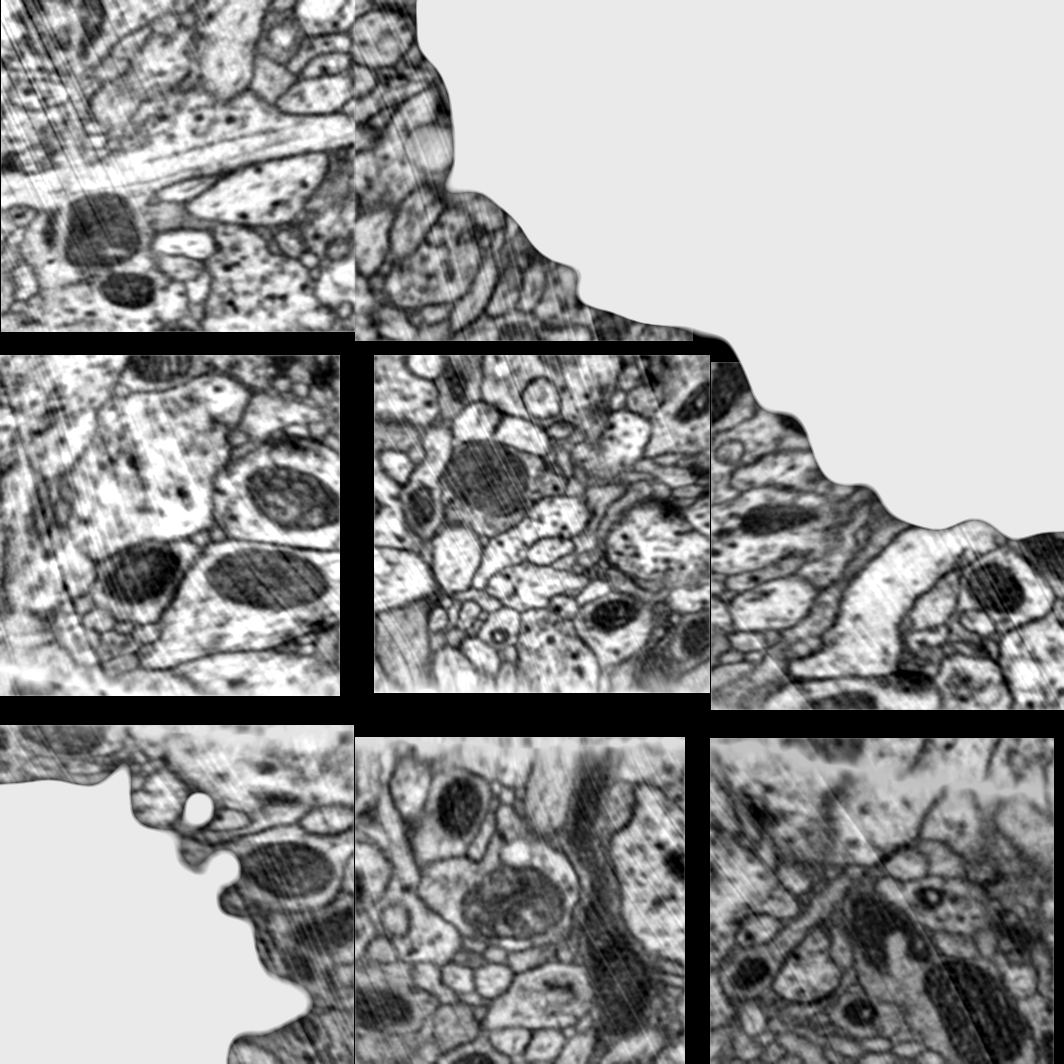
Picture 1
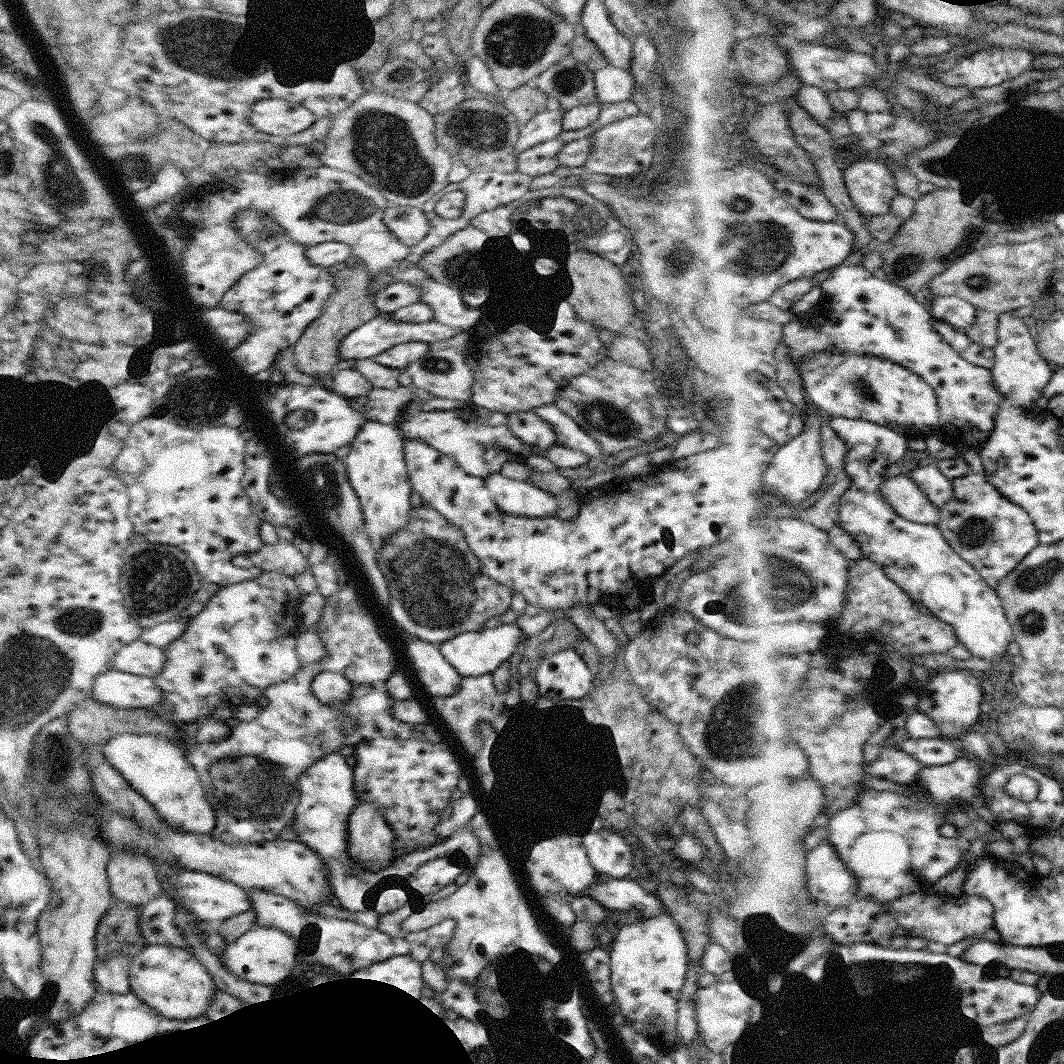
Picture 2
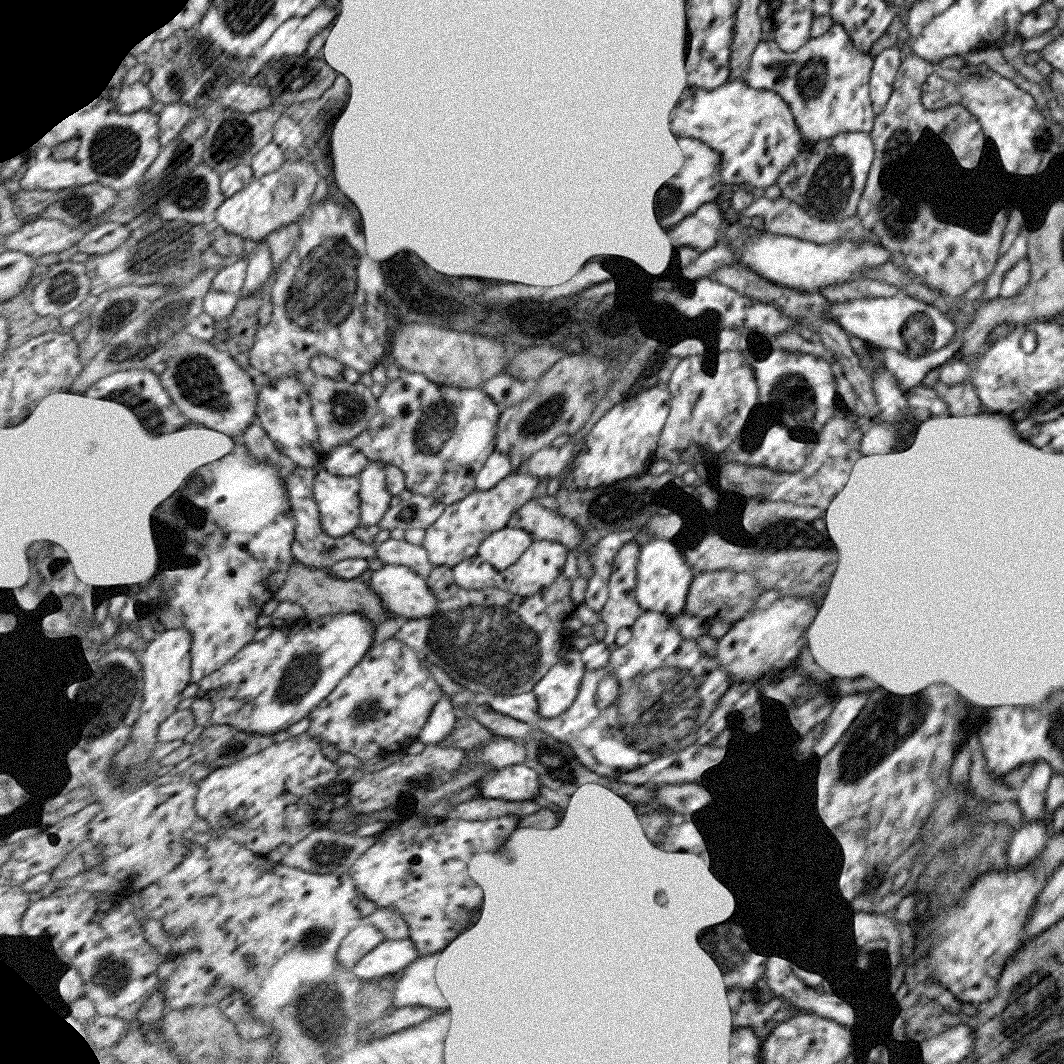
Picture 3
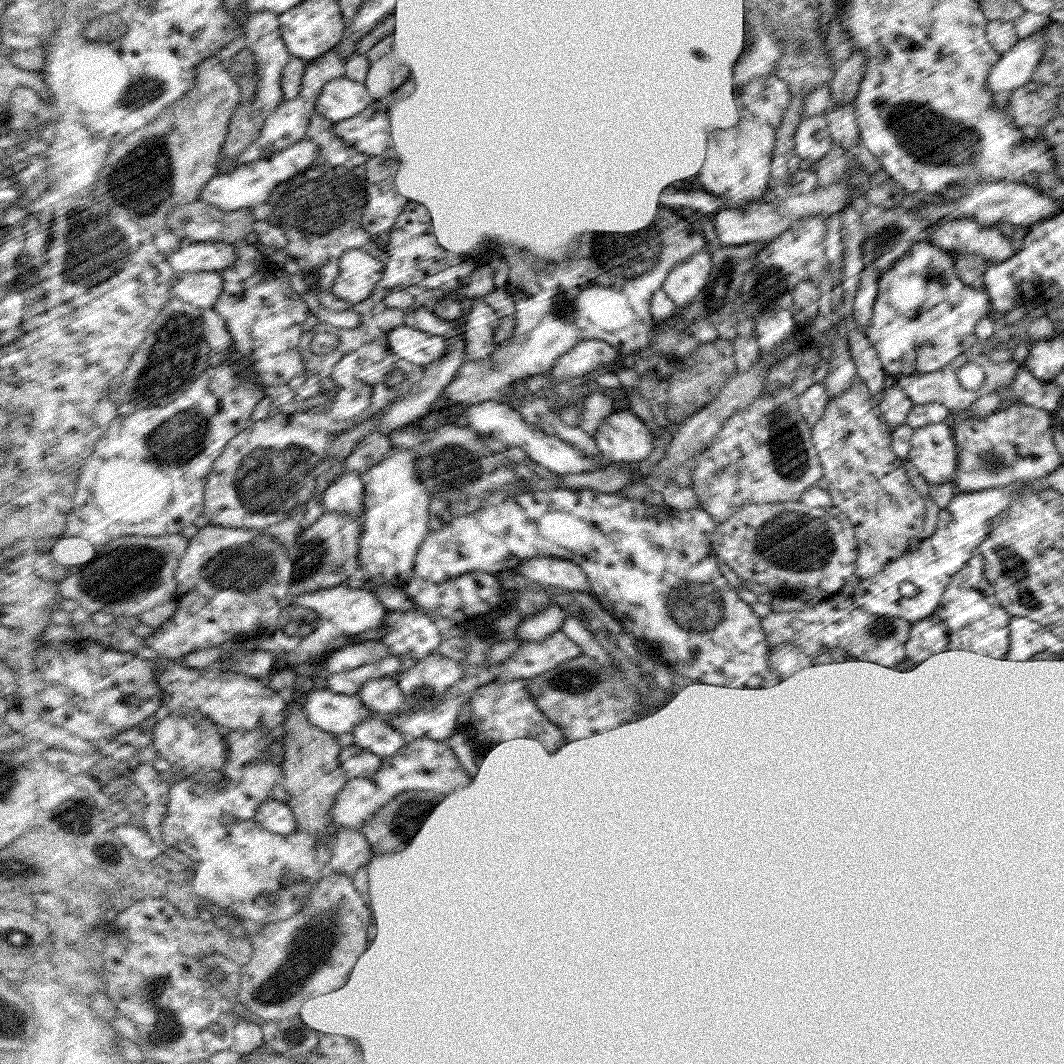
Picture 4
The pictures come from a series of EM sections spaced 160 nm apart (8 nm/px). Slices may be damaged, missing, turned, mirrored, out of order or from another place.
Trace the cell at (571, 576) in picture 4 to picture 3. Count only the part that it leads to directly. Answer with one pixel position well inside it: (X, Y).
(500, 549)

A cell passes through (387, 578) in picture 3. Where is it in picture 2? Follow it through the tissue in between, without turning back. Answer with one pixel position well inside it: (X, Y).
(375, 467)

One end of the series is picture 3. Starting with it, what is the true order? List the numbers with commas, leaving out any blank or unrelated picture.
3, 1, 2, 4

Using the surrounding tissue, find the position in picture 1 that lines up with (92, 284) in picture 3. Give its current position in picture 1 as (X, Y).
(332, 1027)

